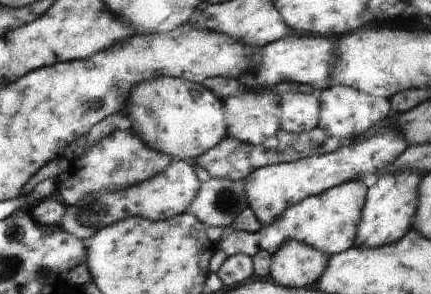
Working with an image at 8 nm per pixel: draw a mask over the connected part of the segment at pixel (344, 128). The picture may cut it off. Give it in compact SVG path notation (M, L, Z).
M333 85L319 91L321 97L321 114L319 128L327 131L343 144L358 140L370 132L379 122L385 120L391 112L390 99L375 97L355 90L351 86Z

